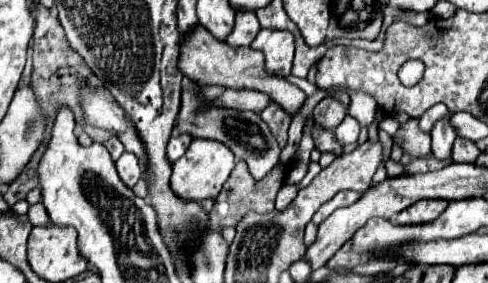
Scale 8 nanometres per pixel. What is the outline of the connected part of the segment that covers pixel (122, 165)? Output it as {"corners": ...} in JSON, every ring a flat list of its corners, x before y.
{"corners":[[122,153,122,157,116,161,116,169,118,169,120,179,128,187,134,187,138,183,138,179,142,177,142,167,132,153]]}

